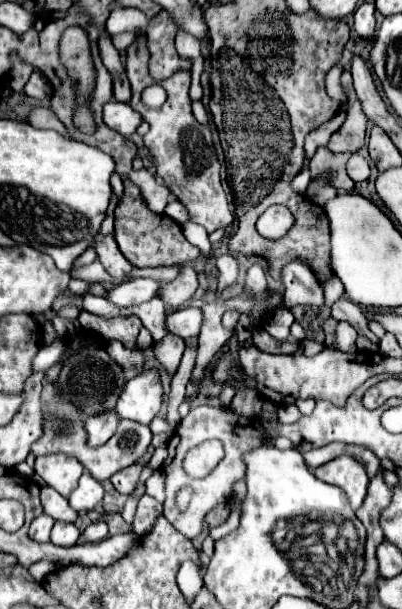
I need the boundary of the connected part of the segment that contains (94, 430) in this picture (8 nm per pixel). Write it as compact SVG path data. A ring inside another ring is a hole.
M107 410L103 414L97 414L97 416L91 416L87 418L85 422L85 428L87 428L87 442L91 446L101 446L105 444L117 430L117 424L119 424L119 418L115 414L115 410Z

